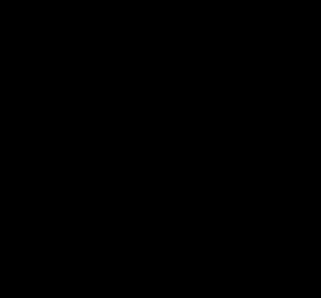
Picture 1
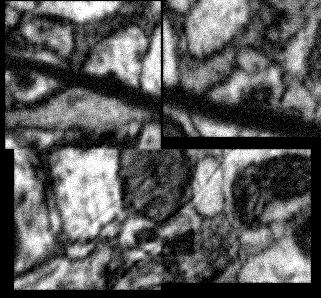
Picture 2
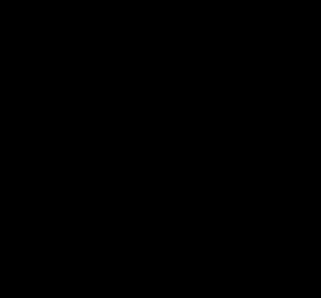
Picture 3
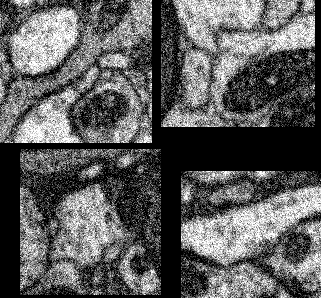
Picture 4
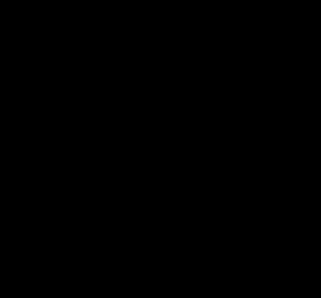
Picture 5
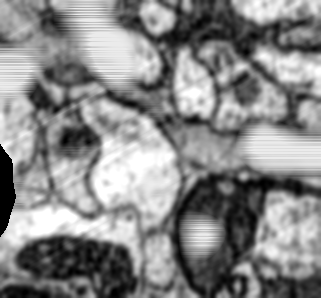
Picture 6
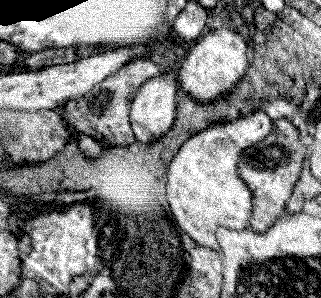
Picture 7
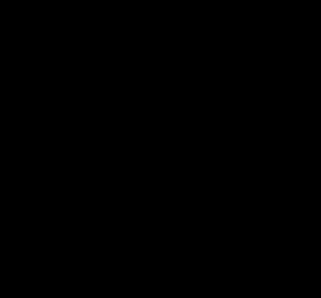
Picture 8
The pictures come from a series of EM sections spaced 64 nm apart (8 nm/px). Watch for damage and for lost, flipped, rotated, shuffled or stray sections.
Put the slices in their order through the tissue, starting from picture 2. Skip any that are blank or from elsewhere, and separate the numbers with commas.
2, 6, 7, 4

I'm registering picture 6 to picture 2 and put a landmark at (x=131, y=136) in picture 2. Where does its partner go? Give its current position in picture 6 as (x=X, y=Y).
(x=245, y=180)

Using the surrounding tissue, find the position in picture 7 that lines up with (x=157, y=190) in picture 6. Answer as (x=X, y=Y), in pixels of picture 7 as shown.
(x=187, y=206)

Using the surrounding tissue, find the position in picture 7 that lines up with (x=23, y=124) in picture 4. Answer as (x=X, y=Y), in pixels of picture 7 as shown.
(x=181, y=158)

